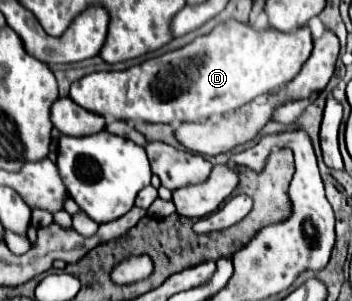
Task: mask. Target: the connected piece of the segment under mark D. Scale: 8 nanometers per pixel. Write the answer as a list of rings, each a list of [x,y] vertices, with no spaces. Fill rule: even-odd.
[[[230,19],[216,25],[208,35],[164,53],[162,59],[148,59],[126,71],[90,73],[72,83],[70,99],[102,117],[148,123],[198,123],[212,115],[230,113],[242,103],[286,85],[300,73],[310,53],[312,37],[308,27],[300,27],[296,33],[280,33],[276,29],[256,31],[246,23]],[[158,77],[162,77],[162,89],[154,87]]]

